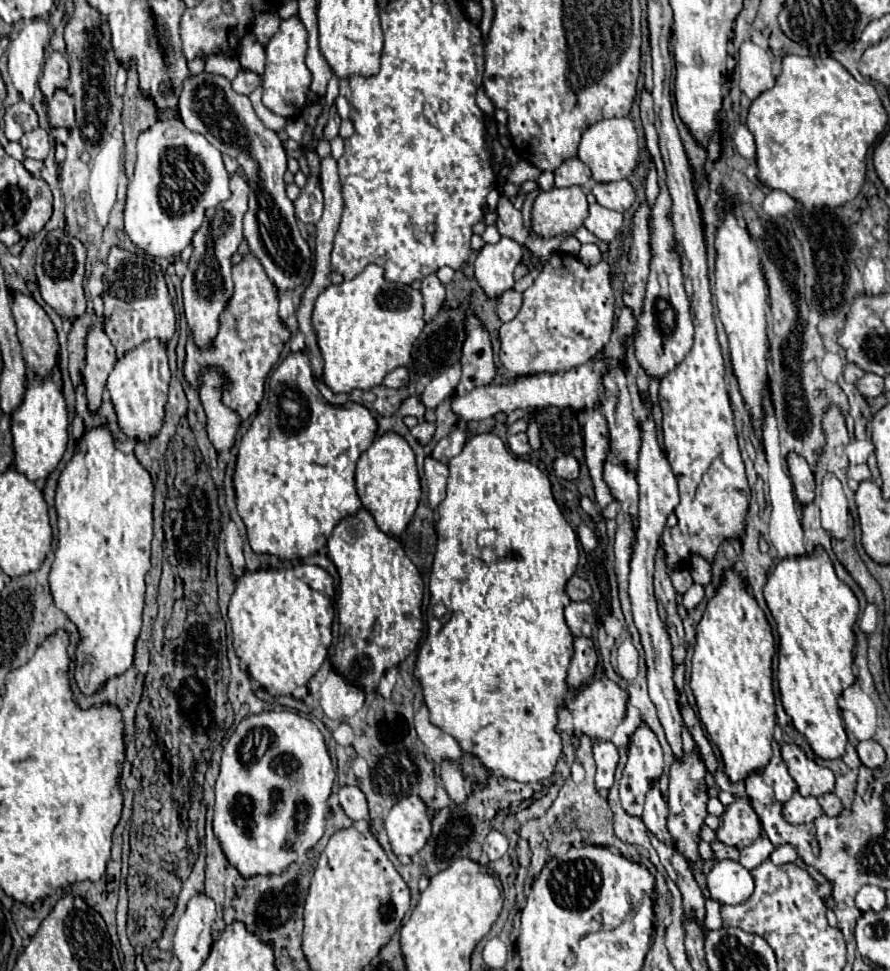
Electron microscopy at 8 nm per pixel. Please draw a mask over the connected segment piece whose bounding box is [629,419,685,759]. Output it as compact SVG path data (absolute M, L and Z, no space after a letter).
M647 419L641 423L641 451L639 451L639 465L637 465L637 483L639 483L639 527L637 527L637 539L633 545L633 557L631 557L631 575L629 575L629 597L633 607L633 619L641 633L641 645L645 649L645 661L647 661L647 681L649 681L649 697L657 707L657 717L663 725L665 737L673 749L673 757L681 755L681 731L685 727L675 683L673 683L673 645L669 643L669 633L659 617L657 601L653 593L653 571L655 571L655 555L659 547L659 539L665 529L667 516L674 512L679 503L679 492L675 475L669 467L669 461L665 459L663 449L657 445L655 439L655 427L653 421Z

